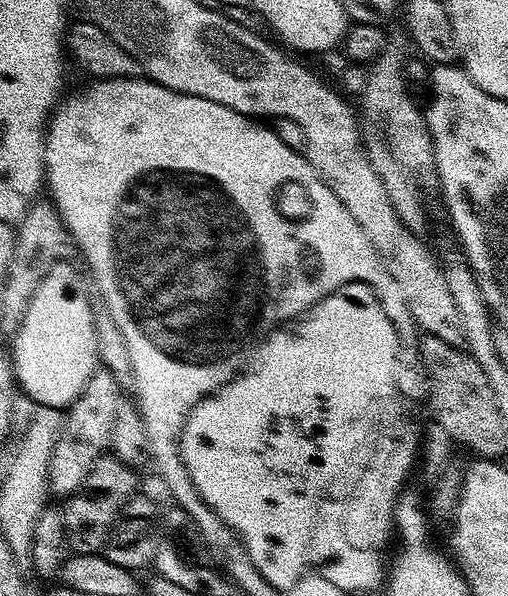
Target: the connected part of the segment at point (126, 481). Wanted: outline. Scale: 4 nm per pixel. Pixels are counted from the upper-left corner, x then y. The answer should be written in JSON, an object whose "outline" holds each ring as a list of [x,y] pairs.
{"outline":[[[114,455],[100,457],[95,467],[91,467],[91,475],[87,475],[80,493],[68,498],[63,505],[69,548],[74,554],[101,553],[104,550],[113,524],[124,514],[125,506],[138,492],[136,475]]]}

